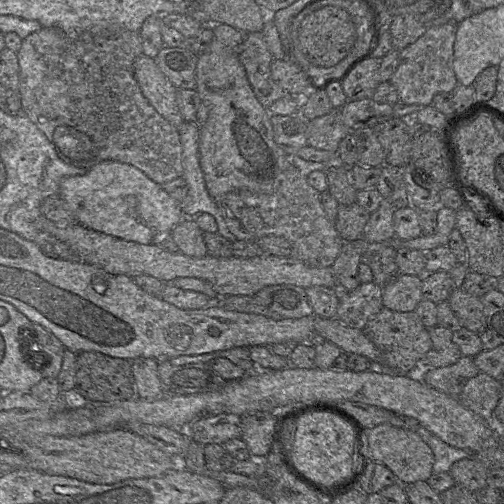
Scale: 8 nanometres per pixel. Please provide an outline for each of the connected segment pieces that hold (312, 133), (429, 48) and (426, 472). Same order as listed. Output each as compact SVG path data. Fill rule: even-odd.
M333 108L328 114L308 121L307 143L336 155L340 141L350 132L342 123L340 108Z
M449 21L438 26L428 26L414 43L399 51L399 64L389 79L403 105L429 106L439 93L452 93L458 86L453 70L454 42L459 23Z
M389 423L375 426L365 434L364 450L370 463L373 461L384 464L403 485L428 481L433 474L434 454L417 432L394 427Z

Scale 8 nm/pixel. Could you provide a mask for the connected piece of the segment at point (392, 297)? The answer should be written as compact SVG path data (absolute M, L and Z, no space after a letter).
M398 274L382 287L383 307L393 311L415 311L422 299L422 276Z

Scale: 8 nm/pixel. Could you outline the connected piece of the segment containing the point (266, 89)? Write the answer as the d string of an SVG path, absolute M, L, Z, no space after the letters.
M261 32L244 34L243 41L237 47L237 57L262 106L267 108L285 95L284 90L271 77L270 65L274 58Z

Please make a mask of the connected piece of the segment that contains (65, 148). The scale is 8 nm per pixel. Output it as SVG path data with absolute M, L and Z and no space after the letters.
M55 27L42 28L40 31L28 35L22 40L21 47L17 52L20 67L19 74L19 95L23 108L23 114L42 131L52 146L58 157L65 163L77 168L90 169L94 165L113 160L130 164L141 170L149 179L162 185L166 182L181 177L182 169L182 145L178 130L164 119L144 97L134 74L134 61L143 51L143 42L139 32L124 30L122 28L92 28L78 35L66 35Z

